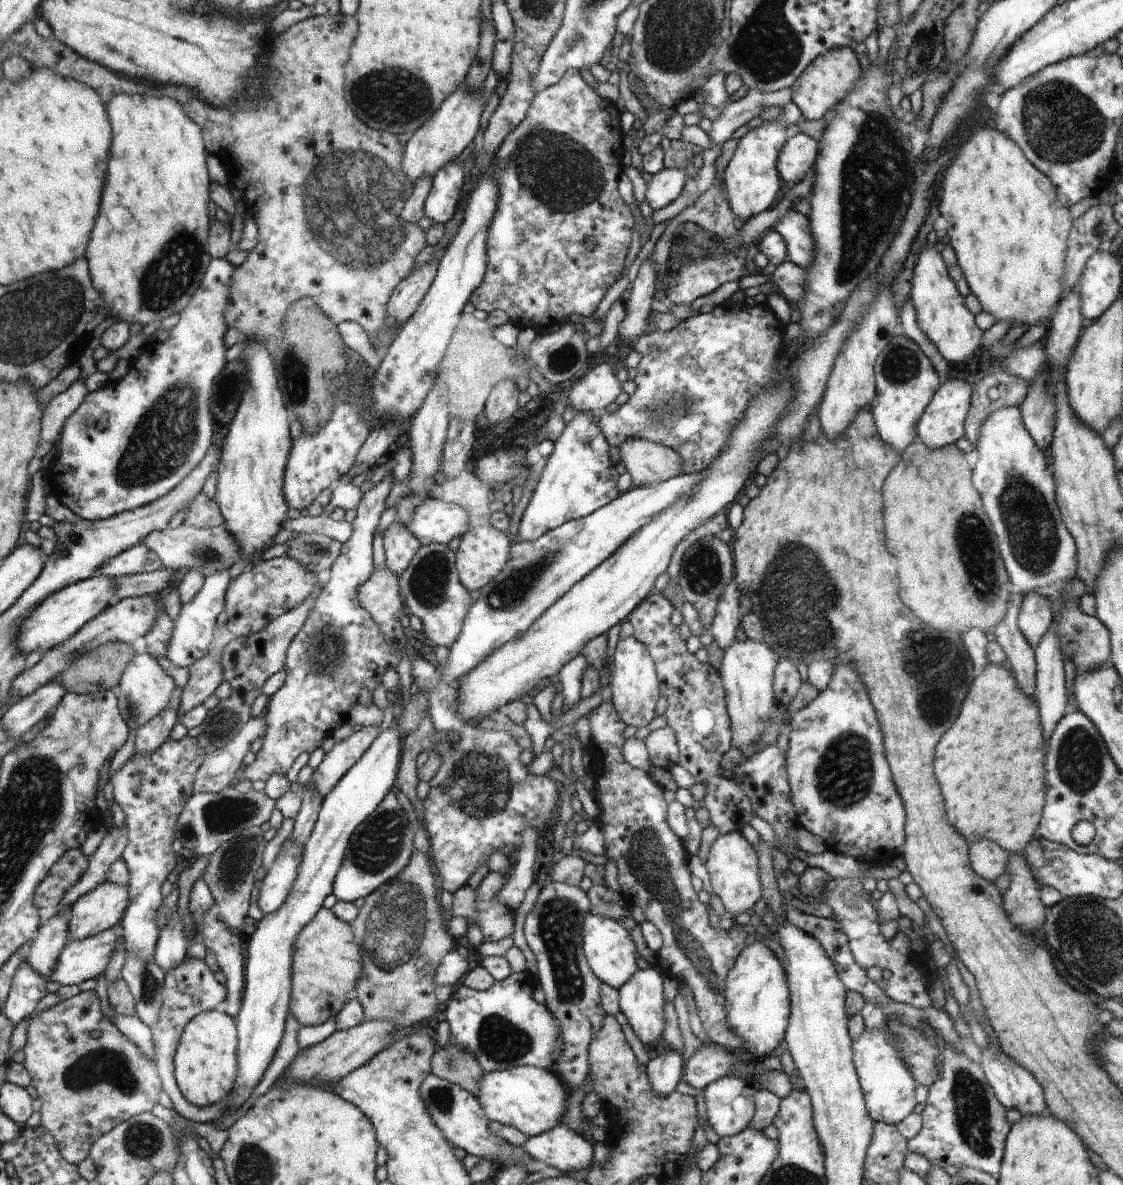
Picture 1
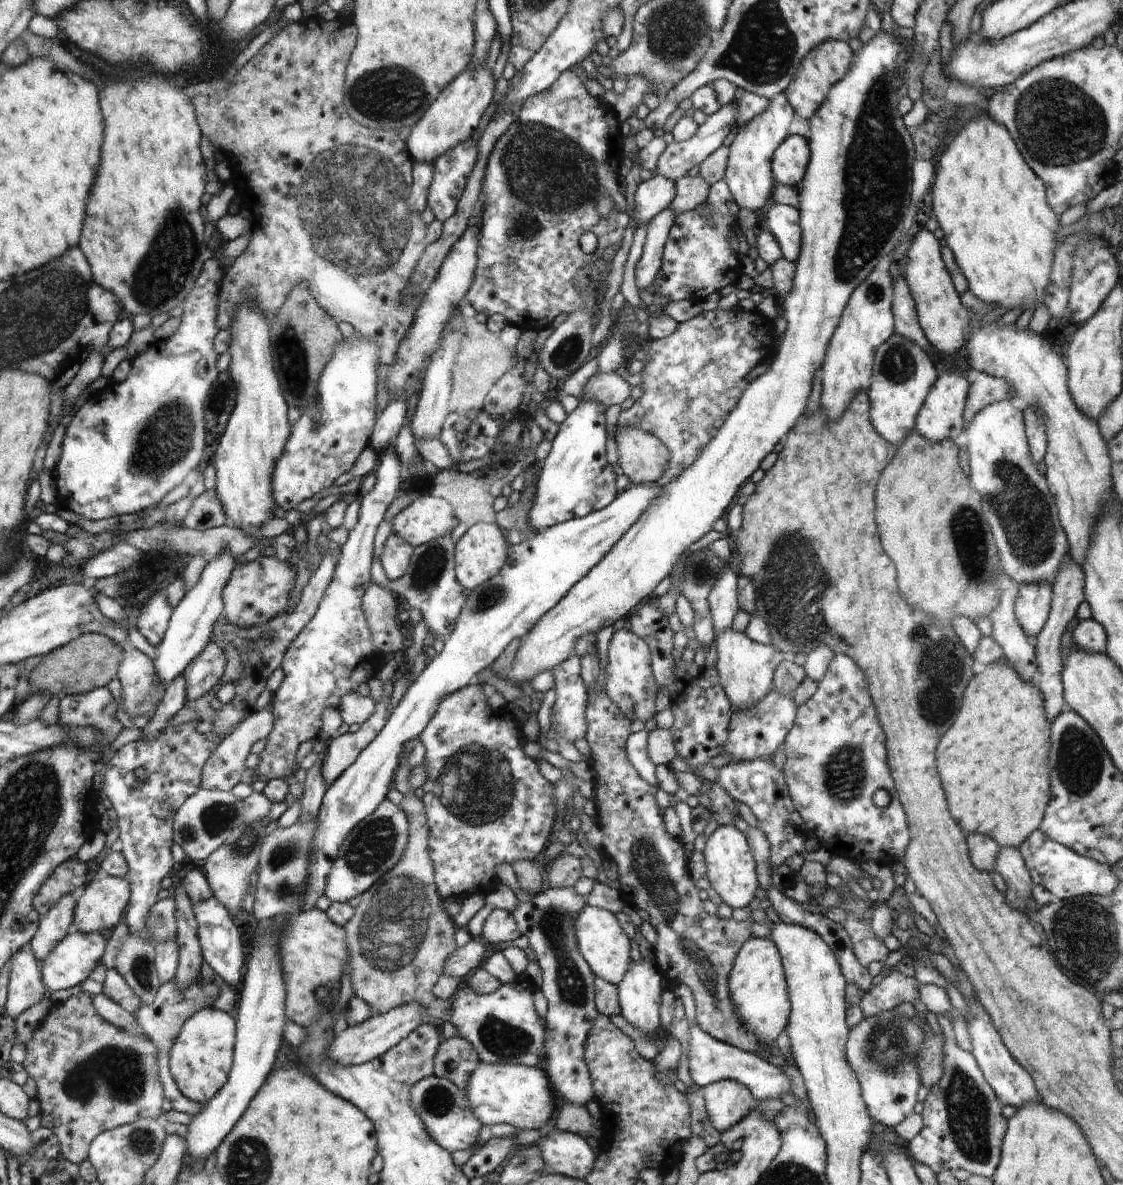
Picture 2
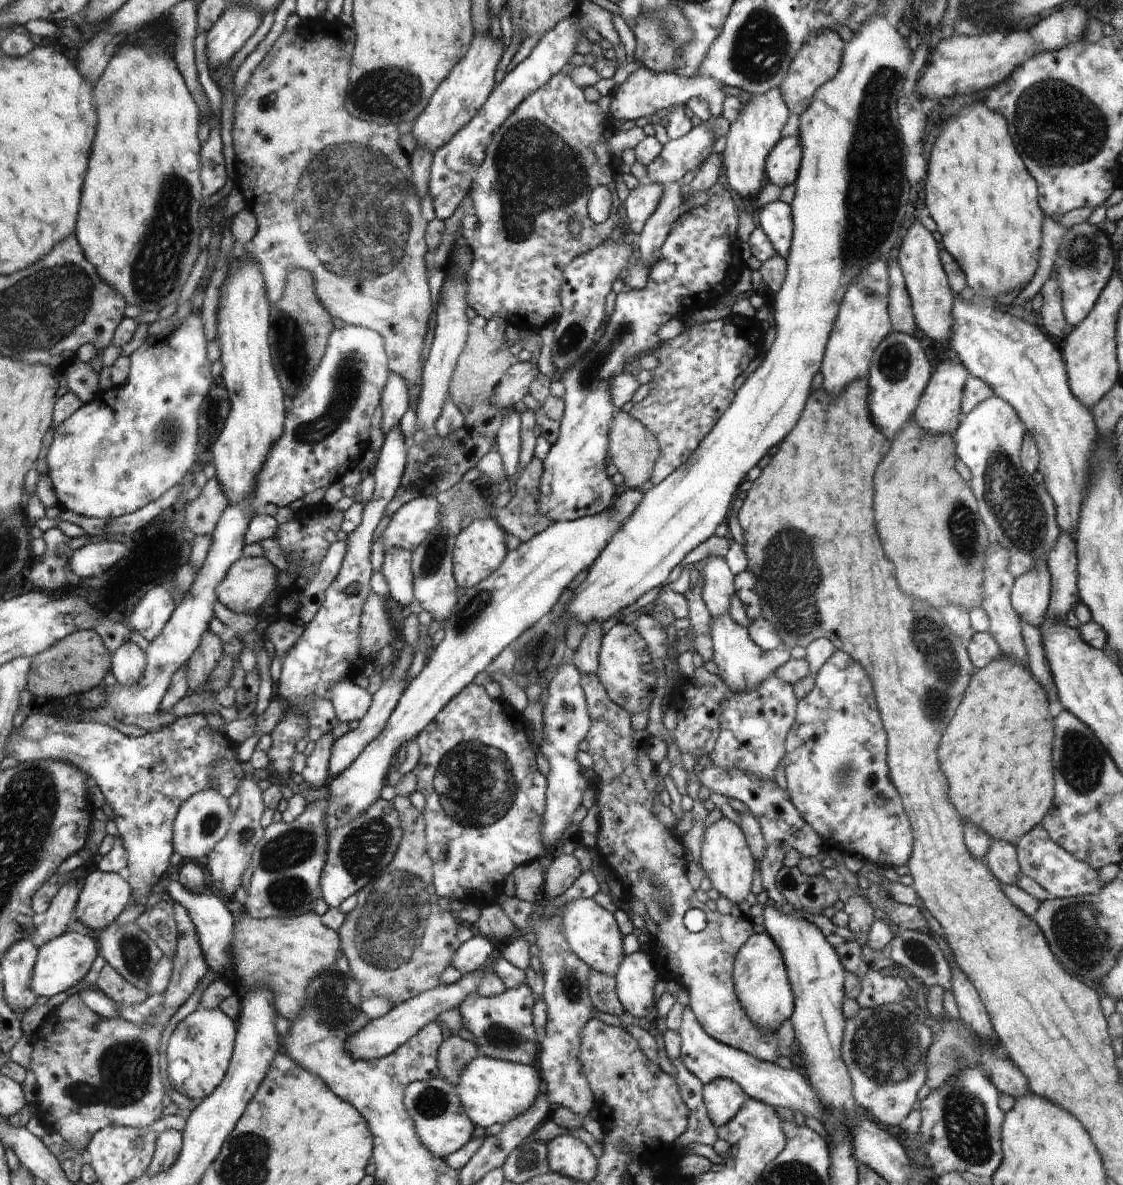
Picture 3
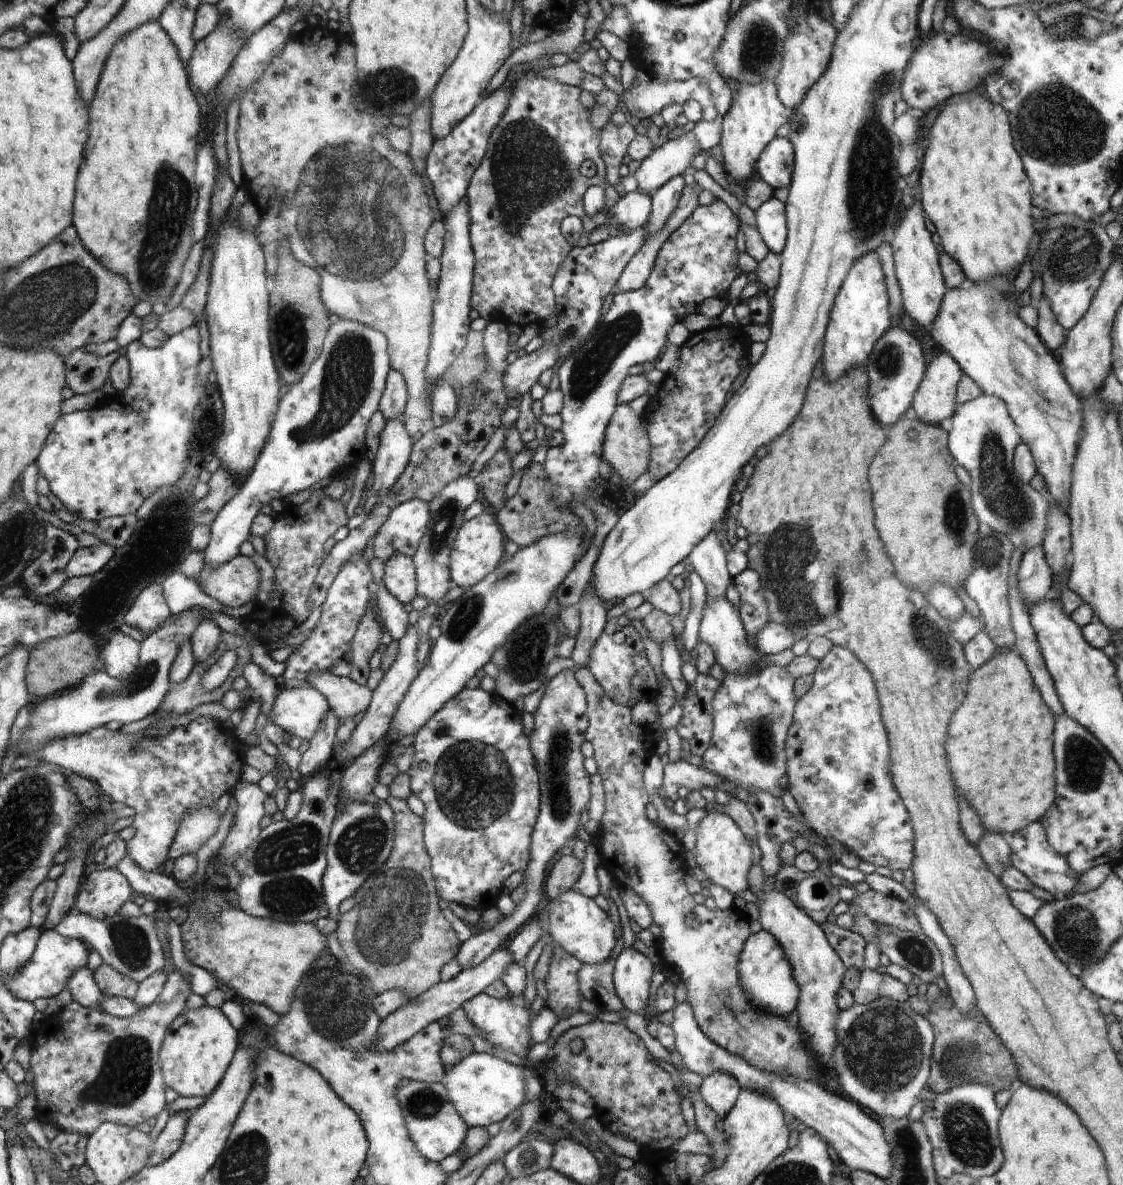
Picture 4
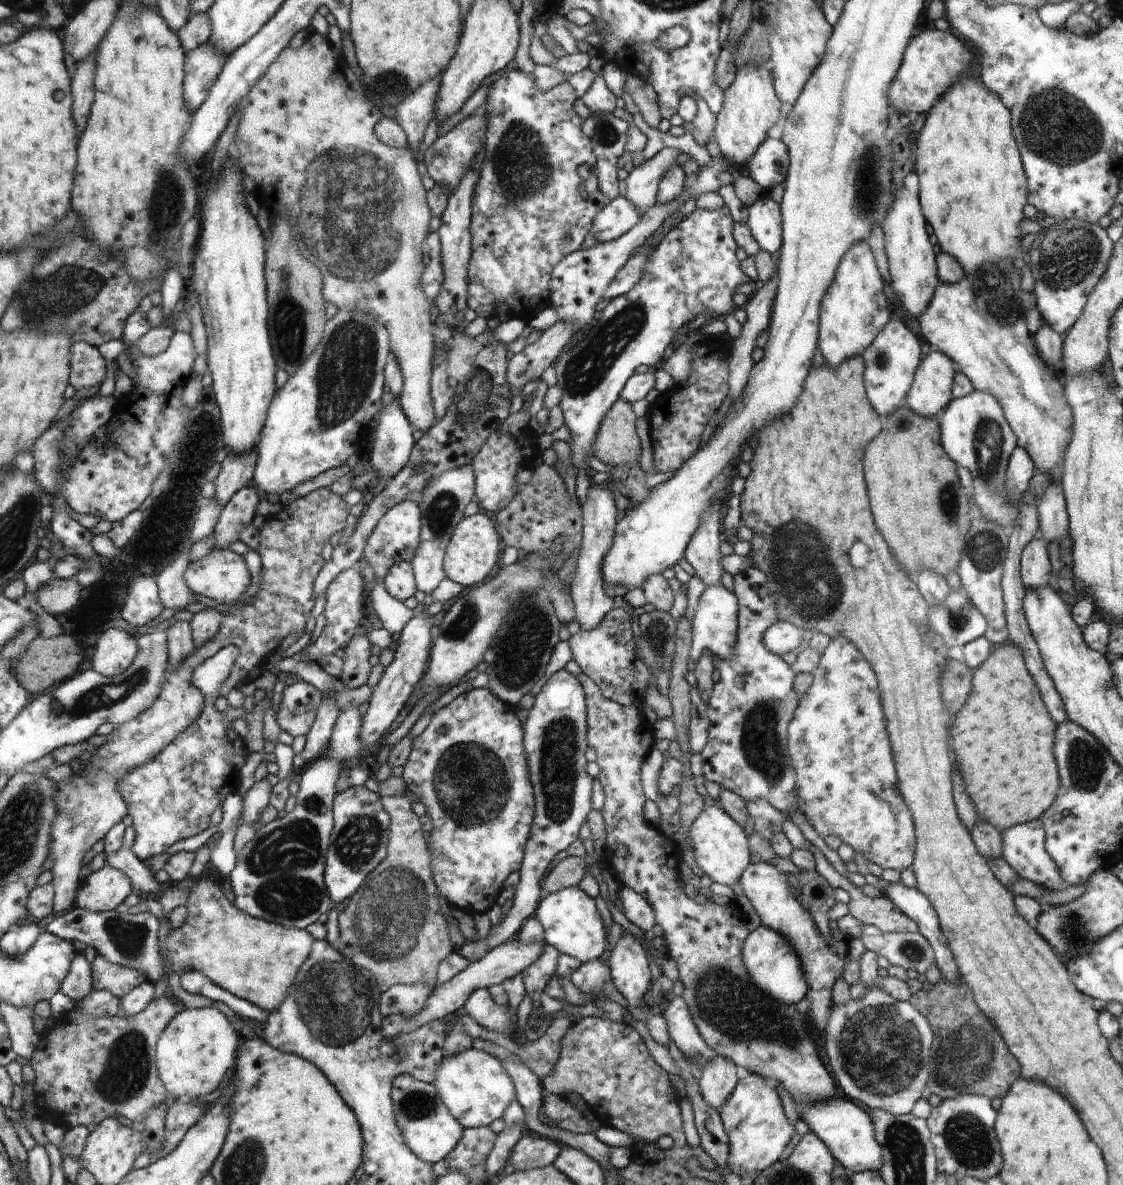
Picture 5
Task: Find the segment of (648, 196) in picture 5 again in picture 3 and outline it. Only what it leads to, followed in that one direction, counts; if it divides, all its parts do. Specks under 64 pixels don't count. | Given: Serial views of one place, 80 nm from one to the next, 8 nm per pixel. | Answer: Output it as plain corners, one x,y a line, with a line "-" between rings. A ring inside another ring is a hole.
711,116
682,138
670,139
664,144
661,155
646,167
648,174
645,181
661,185
677,183
682,182
686,172
696,171
711,155
717,140
712,130
717,118

